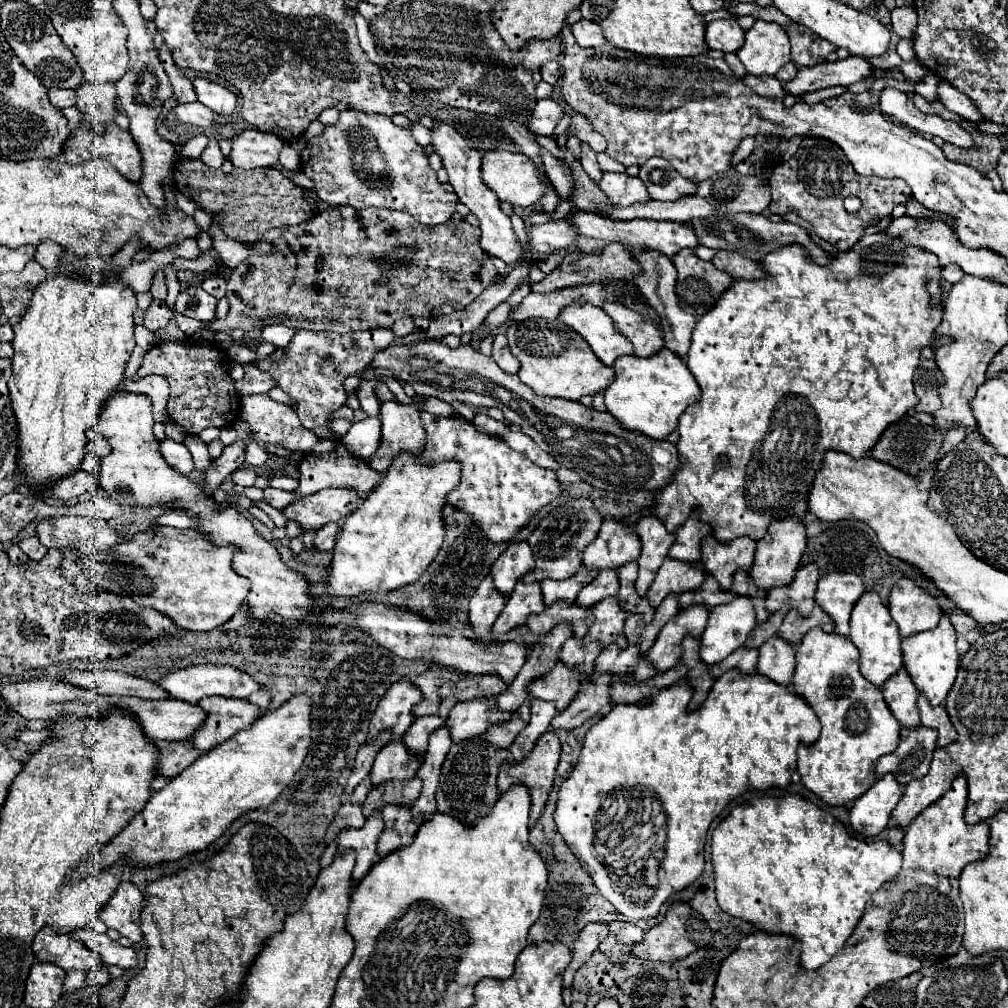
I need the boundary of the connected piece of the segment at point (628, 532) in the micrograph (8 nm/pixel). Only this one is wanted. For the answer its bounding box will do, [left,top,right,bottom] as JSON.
[584,518,640,570]

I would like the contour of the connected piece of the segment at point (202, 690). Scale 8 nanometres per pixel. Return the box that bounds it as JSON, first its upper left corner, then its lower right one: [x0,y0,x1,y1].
[158,666,260,704]

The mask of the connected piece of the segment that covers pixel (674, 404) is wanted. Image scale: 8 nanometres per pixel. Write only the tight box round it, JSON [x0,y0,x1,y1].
[604,350,698,440]

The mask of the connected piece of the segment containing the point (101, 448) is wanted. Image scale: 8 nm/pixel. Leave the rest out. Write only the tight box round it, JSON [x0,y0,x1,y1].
[86,428,110,458]

